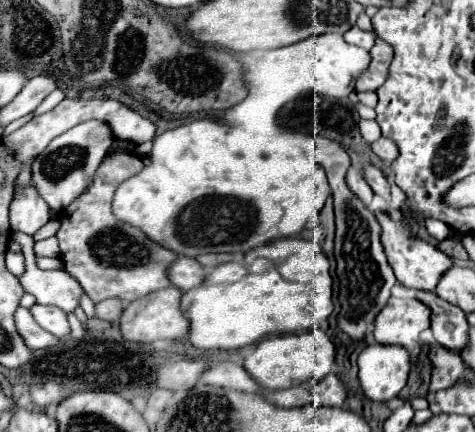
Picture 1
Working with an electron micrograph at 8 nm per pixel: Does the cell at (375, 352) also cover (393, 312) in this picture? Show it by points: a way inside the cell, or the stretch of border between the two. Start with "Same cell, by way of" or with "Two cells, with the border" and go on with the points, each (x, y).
Two cells, with the border (372, 340), (386, 345), (404, 347), (405, 350), (408, 350), (411, 362), (414, 365)

